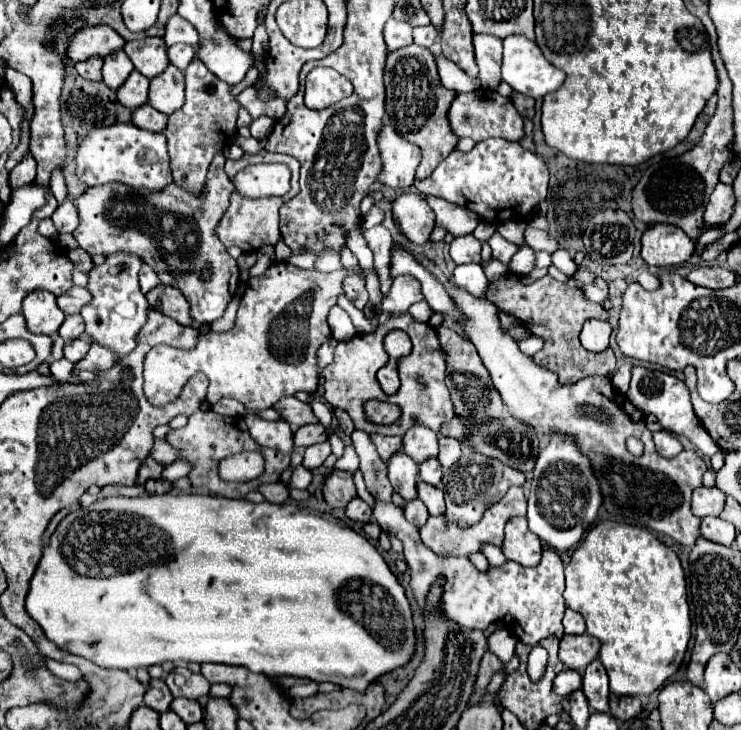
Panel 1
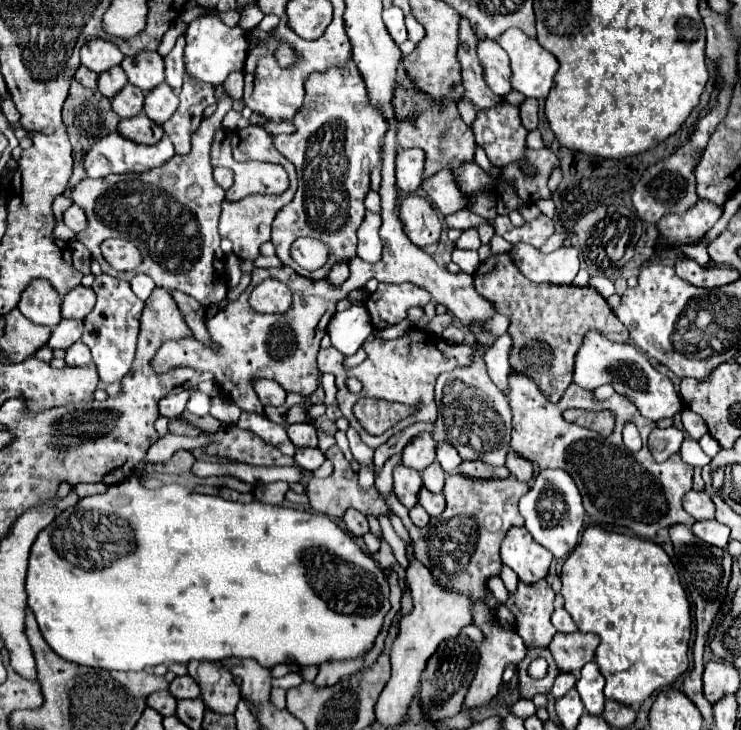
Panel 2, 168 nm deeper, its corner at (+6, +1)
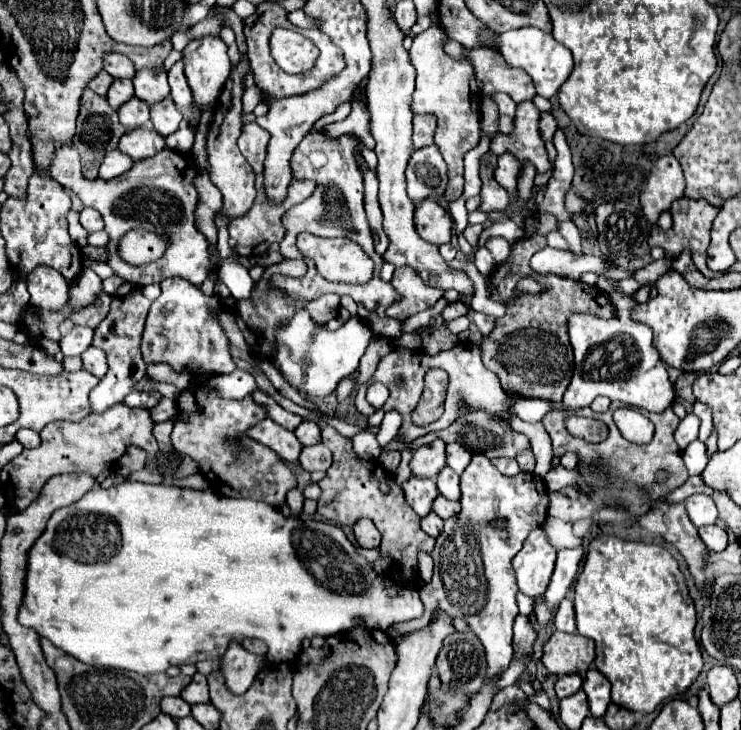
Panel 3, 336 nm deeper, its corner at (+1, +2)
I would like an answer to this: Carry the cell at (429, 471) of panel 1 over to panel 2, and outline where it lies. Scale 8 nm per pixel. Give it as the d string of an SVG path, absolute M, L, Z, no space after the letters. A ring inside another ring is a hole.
M436 461L432 465L428 465L428 469L422 471L422 481L424 481L424 487L430 489L432 493L442 493L442 489L444 489L444 471L440 469L440 465Z

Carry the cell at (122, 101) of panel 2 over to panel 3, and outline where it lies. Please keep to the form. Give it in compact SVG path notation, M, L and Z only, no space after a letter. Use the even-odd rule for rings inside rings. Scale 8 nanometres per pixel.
M137 98L123 104L117 114L119 114L119 122L127 130L141 128L141 126L145 126L149 122L149 106L143 104L143 100L137 100Z

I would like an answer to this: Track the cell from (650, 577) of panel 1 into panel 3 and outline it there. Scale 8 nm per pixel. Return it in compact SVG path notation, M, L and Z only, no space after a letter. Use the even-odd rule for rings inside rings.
M597 536L595 540L591 540L589 544L589 554L583 566L583 572L579 574L577 582L575 582L575 612L577 612L577 632L581 636L593 638L595 640L595 668L611 682L611 698L617 706L627 708L631 712L653 712L663 700L667 698L677 698L681 694L685 694L691 684L697 680L701 668L703 668L703 658L701 658L701 650L695 642L693 630L695 630L695 608L693 608L693 600L687 594L687 584L683 574L679 572L679 566L675 562L675 558L663 548L663 546L655 546L655 544L643 544L643 542L629 542L629 540L621 540L615 536Z

